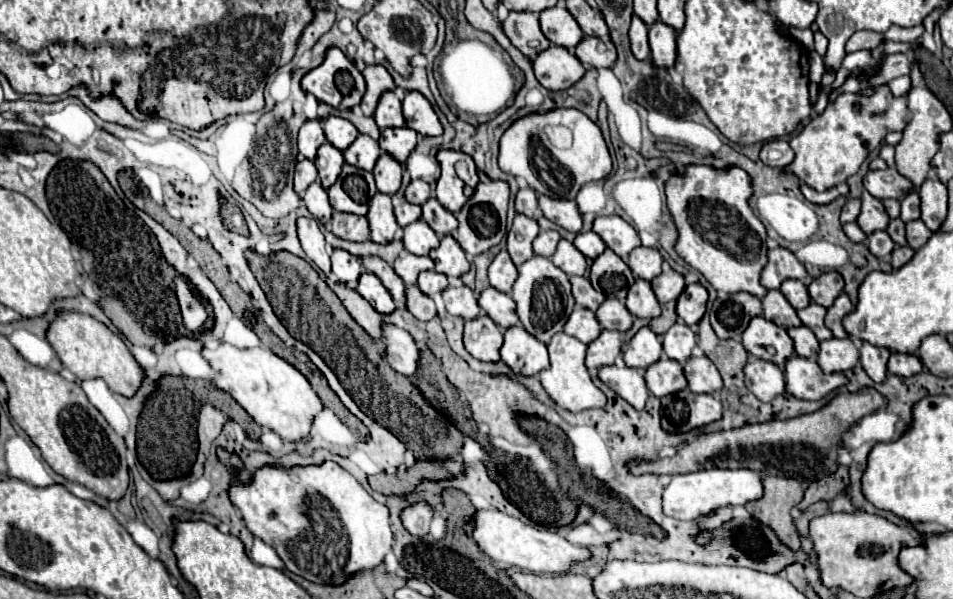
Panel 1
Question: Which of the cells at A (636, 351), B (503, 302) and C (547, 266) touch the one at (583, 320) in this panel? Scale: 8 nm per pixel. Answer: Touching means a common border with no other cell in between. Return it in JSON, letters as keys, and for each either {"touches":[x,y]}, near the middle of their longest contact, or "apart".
{"A":"apart","B":"apart","C":{"touches":[567,317]}}

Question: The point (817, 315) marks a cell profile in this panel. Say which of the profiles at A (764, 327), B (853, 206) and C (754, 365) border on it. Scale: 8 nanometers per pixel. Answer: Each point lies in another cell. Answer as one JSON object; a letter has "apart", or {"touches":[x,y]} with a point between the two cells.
{"A":"apart","B":"apart","C":"apart"}

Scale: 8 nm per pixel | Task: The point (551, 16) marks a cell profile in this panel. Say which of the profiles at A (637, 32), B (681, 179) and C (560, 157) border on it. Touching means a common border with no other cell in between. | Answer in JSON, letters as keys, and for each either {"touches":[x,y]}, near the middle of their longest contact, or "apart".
{"A":"apart","B":"apart","C":"apart"}

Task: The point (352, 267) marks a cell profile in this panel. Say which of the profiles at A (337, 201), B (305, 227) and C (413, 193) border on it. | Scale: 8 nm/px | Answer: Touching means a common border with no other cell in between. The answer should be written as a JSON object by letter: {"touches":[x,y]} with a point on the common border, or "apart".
{"A":"apart","B":{"touches":[330,261]},"C":"apart"}

